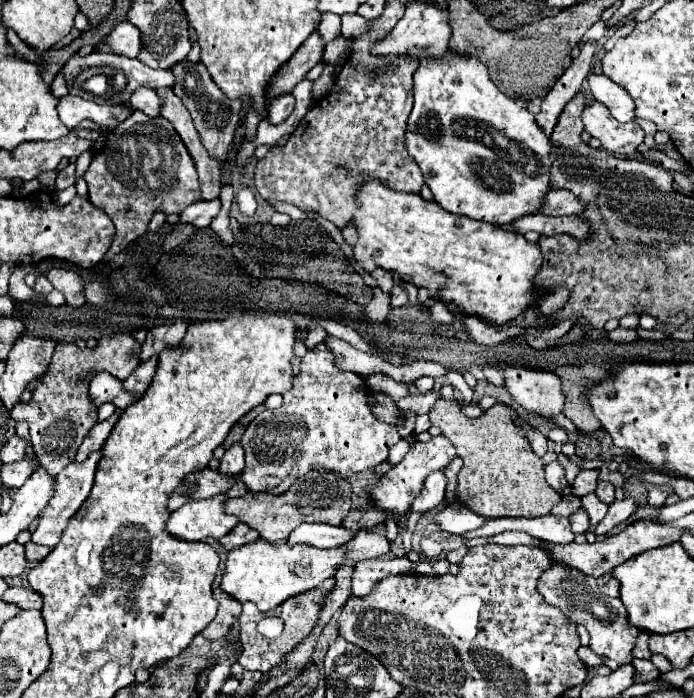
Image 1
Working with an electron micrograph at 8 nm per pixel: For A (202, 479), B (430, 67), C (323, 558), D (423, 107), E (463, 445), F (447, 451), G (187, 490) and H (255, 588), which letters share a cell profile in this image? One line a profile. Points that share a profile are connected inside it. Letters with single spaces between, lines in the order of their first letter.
A G
B D
C H
E
F

